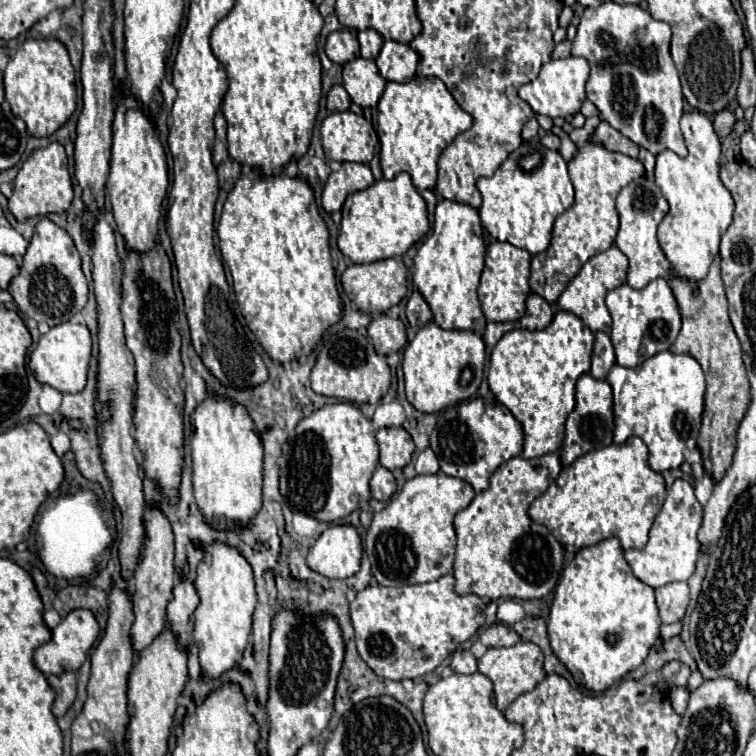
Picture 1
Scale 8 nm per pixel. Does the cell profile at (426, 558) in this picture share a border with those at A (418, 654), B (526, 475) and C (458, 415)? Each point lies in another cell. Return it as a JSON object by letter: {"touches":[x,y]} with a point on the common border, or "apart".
{"A":{"touches":[412,584]},"B":{"touches":[455,531]},"C":{"touches":[459,478]}}

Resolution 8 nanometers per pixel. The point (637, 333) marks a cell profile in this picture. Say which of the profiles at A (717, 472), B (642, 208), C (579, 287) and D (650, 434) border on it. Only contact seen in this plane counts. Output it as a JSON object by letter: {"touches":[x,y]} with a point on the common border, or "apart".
{"A":{"touches":[679,312]},"B":{"touches":[646,284]},"C":{"touches":[607,307]},"D":{"touches":[643,361]}}

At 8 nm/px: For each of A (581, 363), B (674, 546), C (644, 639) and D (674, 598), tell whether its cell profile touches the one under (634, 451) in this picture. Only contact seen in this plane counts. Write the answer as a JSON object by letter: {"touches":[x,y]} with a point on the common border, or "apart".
{"A":"apart","B":{"touches":[651,525]},"C":{"touches":[603,540]},"D":"apart"}

